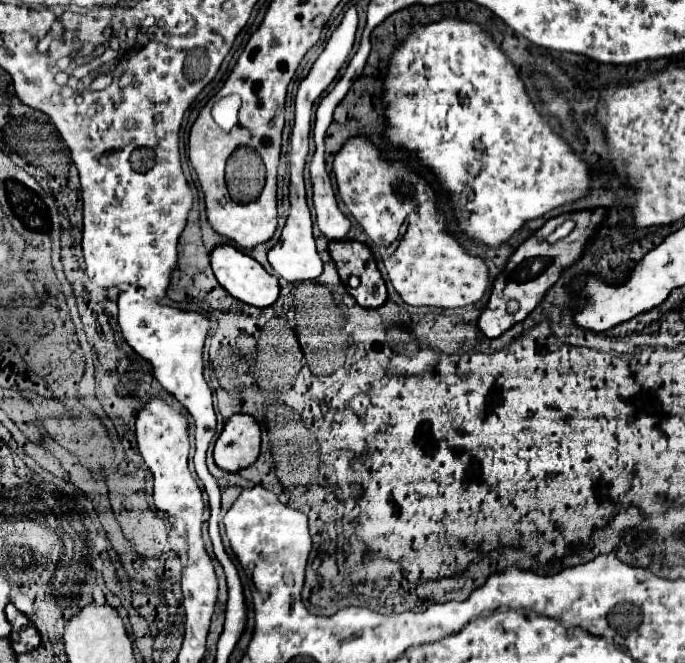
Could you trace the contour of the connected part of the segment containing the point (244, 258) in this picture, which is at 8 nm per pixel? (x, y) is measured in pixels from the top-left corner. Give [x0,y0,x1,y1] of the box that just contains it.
[210,245,280,307]

